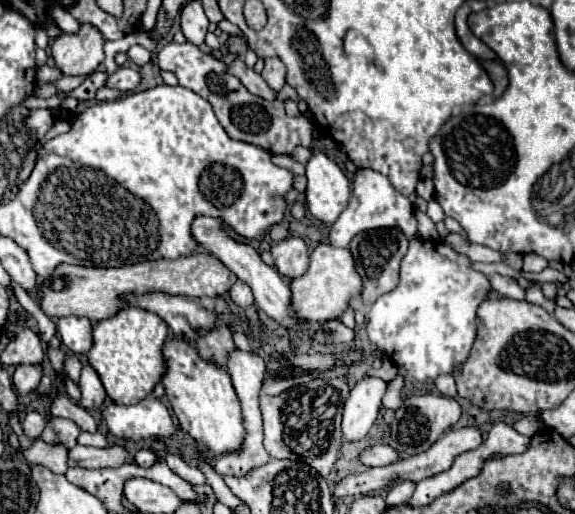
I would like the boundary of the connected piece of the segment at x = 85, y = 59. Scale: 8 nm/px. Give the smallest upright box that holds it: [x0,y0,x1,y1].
[52,25,104,75]

